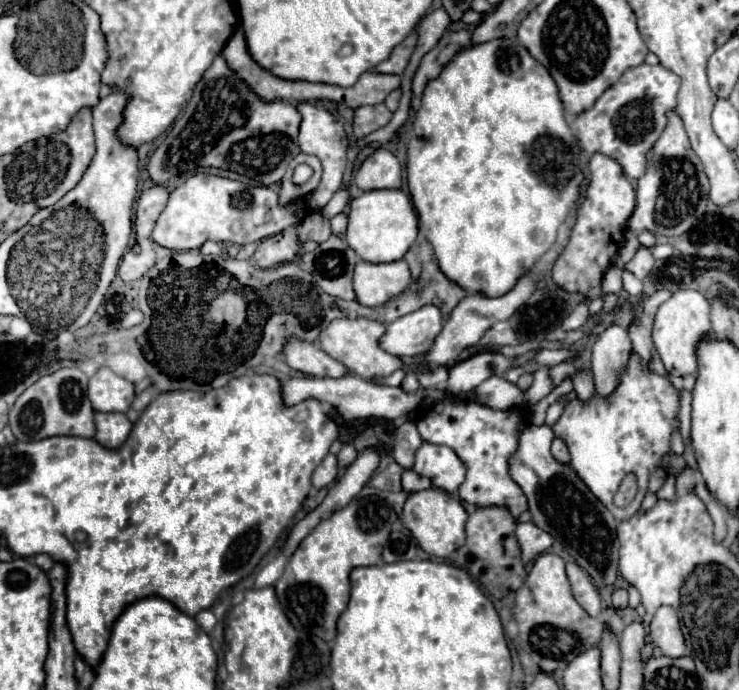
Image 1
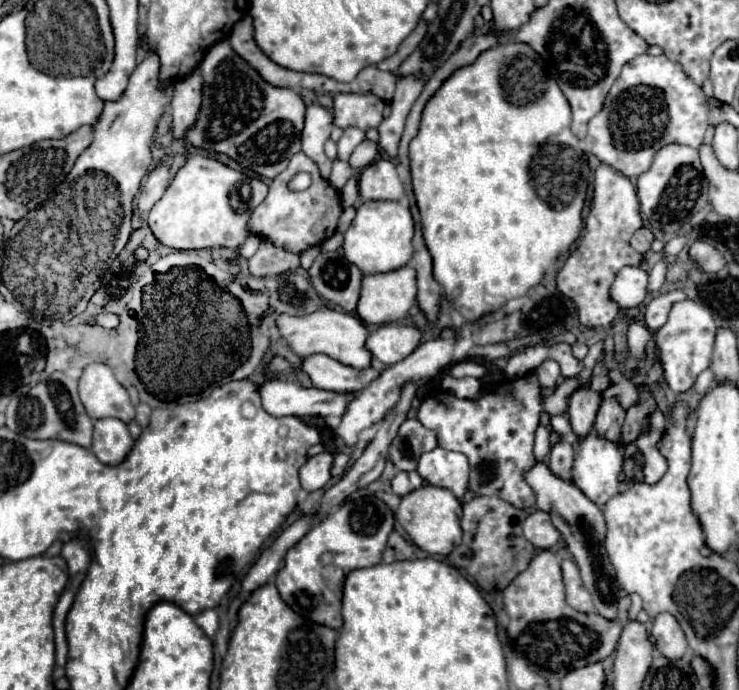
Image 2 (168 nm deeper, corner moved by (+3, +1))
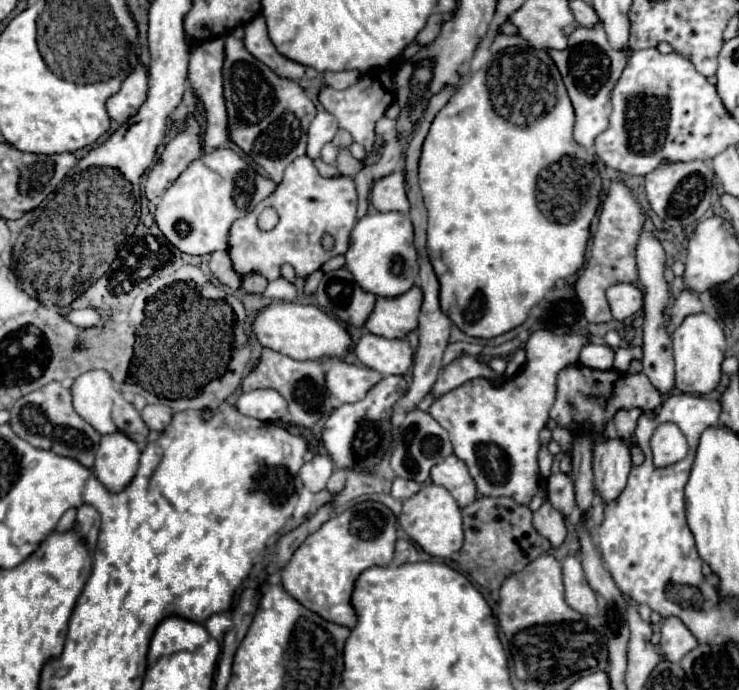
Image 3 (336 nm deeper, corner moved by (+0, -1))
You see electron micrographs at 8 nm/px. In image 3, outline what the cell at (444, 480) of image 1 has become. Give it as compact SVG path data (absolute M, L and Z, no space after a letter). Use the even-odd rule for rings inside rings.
M453 454L449 458L445 458L445 462L439 462L437 466L433 466L431 480L435 484L447 488L451 492L451 496L457 500L459 508L473 504L477 498L477 488L475 488L473 478L469 476L467 466Z

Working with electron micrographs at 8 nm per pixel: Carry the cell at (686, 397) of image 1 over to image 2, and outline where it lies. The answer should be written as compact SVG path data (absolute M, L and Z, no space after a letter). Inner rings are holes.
M682 300L672 306L668 314L668 322L656 330L654 334L656 354L664 370L664 380L674 392L690 390L696 376L710 366L712 346L714 346L714 328L716 328L716 322L708 306L698 304L694 300Z

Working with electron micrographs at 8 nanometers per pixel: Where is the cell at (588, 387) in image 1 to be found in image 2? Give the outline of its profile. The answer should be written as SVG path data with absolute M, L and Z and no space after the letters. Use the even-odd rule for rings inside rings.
M578 388L572 394L568 416L570 416L570 422L572 422L576 436L582 438L594 428L594 416L598 410L598 400L600 400L600 394L594 392L592 388Z

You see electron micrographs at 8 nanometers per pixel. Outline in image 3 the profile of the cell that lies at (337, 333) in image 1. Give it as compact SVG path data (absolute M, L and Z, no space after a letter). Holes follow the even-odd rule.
M271 302L259 310L251 322L253 334L263 348L271 348L295 360L313 360L323 356L343 356L349 348L351 336L345 328L329 318L317 306L303 306L295 302Z

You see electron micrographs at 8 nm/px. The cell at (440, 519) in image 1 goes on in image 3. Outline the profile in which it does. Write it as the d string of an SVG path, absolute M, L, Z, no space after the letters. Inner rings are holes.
M423 484L421 490L403 502L403 512L399 514L399 524L407 532L411 540L415 540L429 556L449 558L459 552L463 546L463 526L461 526L461 510L453 496L437 484Z

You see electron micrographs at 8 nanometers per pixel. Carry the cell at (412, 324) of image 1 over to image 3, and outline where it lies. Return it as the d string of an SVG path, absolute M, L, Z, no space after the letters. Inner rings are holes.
M367 332L353 350L361 364L383 376L401 376L413 364L413 350L407 340L387 340Z

